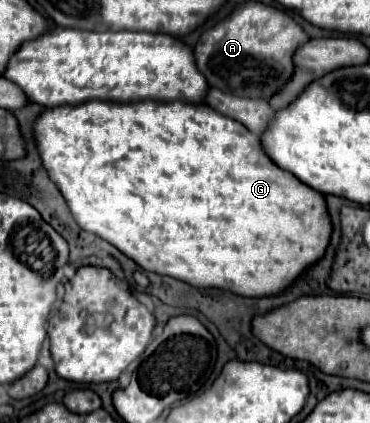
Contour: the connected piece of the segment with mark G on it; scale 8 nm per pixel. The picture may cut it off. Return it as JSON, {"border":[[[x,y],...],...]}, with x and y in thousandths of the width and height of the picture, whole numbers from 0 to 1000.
{"border":[[[246,236],[224,241],[214,251],[159,251],[143,260],[122,260],[95,284],[95,322],[100,322],[100,350],[116,374],[116,388],[138,416],[138,426],[154,435],[165,459],[176,463],[208,530],[273,558],[311,586],[322,586],[338,605],[365,615],[392,643],[419,643],[435,652],[462,652],[473,662],[505,667],[527,681],[597,681],[619,686],[630,695],[662,700],[662,704],[711,704],[711,700],[754,700],[765,686],[776,686],[835,629],[862,619],[878,605],[878,591],[895,567],[900,530],[895,511],[884,501],[878,463],[830,435],[819,435],[808,421],[797,421],[786,407],[754,397],[711,355],[705,322],[689,312],[673,312],[657,293],[646,293],[630,279],[597,274],[586,260],[565,255],[559,246],[500,246],[500,241],[365,241],[365,246],[311,246],[311,241],[273,241]]]}

